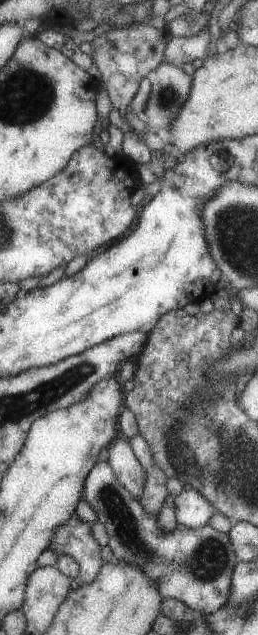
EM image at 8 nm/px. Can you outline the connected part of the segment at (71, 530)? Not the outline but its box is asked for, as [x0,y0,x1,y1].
[50,512,103,584]

